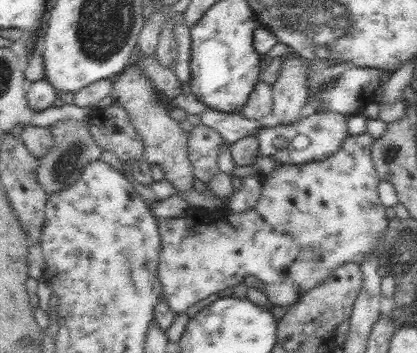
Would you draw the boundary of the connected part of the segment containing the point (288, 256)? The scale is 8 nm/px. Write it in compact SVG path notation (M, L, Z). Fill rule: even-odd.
M368 131L356 136L349 134L340 145L340 148L336 152L333 152L326 160L308 161L304 164L279 163L280 167L278 169L272 171L272 173L261 175L263 185L261 186L260 199L258 199L256 205L242 214L236 214L235 212L228 214L222 209L215 209L210 214L200 214L198 212L196 216L183 214L180 218L156 219L159 226L161 244L157 275L162 283L162 296L168 301L170 308L175 313L188 313L193 304L204 300L206 297L210 298L218 292L226 290L226 288L232 288L236 284L244 282L244 278L248 274L256 276L258 280L264 283L264 286L266 286L266 292L264 293L271 302L270 306L280 305L291 307L301 297L301 294L308 292L317 284L323 283L323 280L326 280L333 273L333 270L339 267L339 264L353 262L361 265L370 255L382 250L383 238L388 228L389 219L385 212L385 206L382 205L380 196L378 196L377 186L381 178L371 159L371 146L373 142L374 137Z

